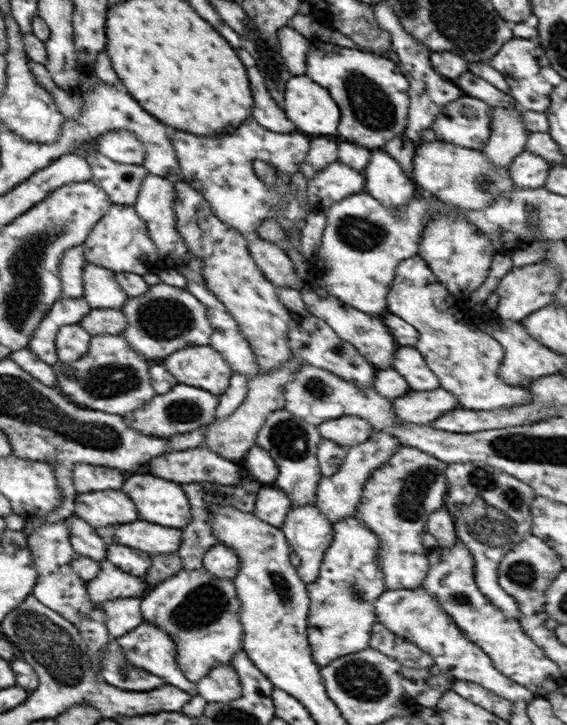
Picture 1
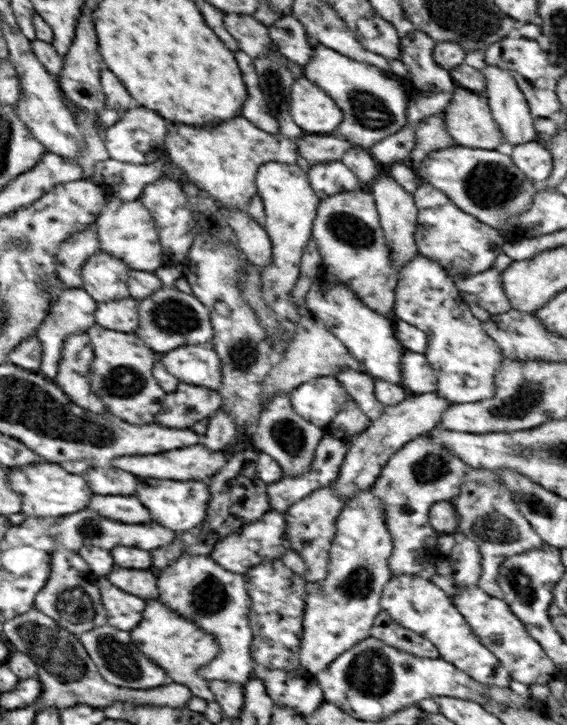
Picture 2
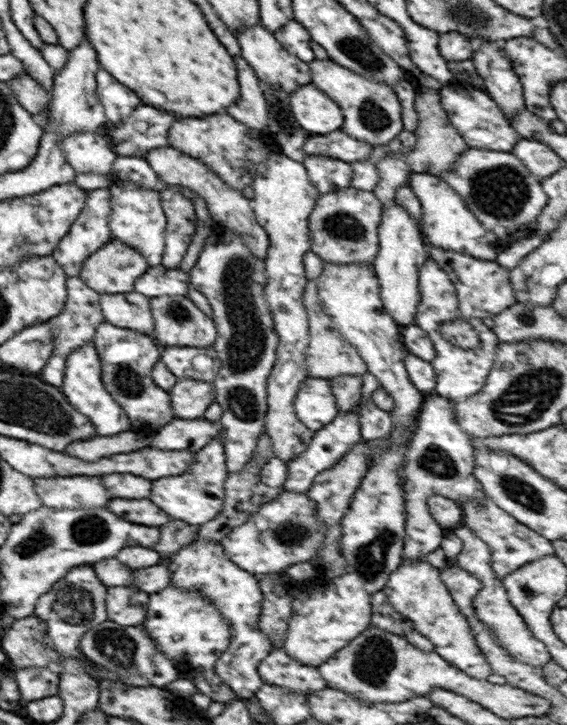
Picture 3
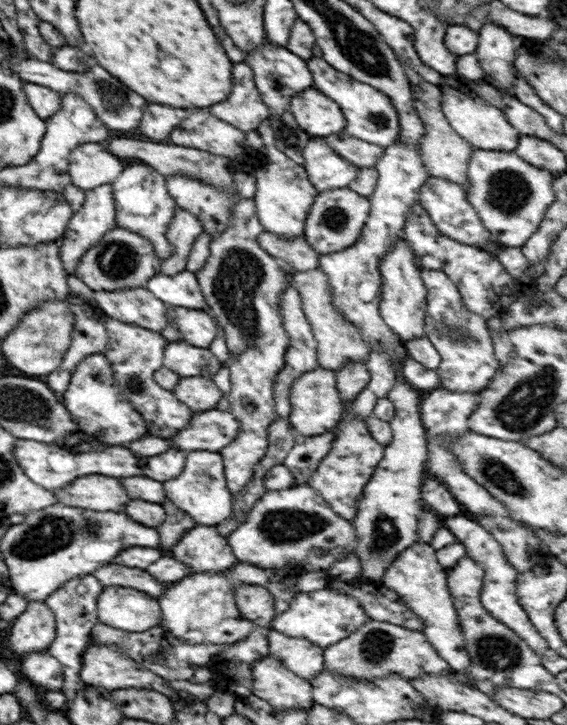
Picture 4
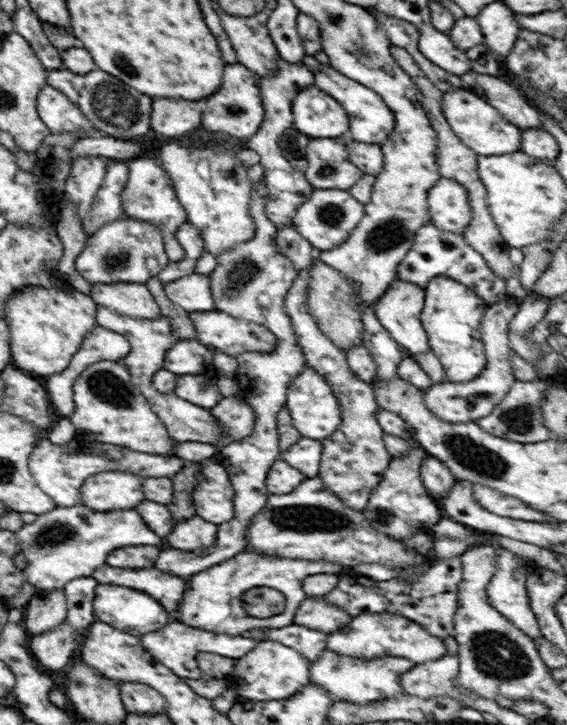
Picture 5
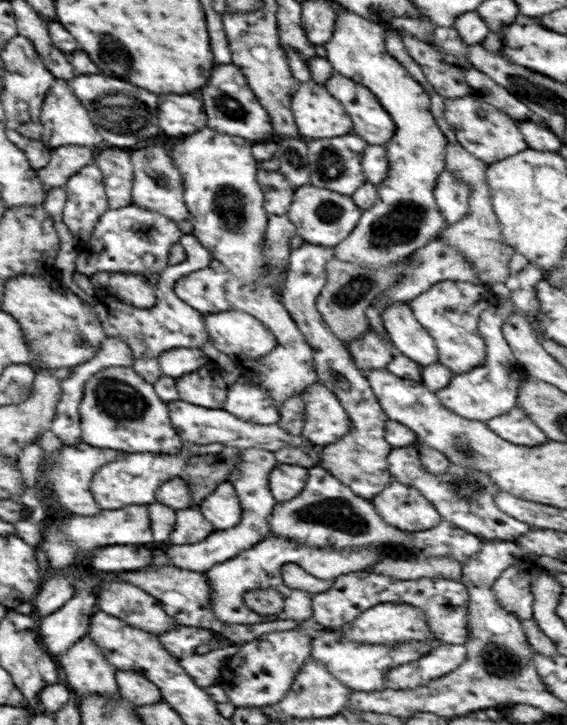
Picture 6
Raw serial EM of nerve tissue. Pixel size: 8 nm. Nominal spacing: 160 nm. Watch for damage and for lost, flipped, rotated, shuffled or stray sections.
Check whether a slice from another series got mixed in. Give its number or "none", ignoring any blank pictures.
none

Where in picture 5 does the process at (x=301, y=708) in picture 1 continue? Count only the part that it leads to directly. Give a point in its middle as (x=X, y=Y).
(x=310, y=644)

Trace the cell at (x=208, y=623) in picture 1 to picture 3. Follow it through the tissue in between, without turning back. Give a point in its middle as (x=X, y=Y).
(x=204, y=567)

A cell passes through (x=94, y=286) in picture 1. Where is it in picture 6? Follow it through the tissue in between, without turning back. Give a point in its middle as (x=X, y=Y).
(x=130, y=239)

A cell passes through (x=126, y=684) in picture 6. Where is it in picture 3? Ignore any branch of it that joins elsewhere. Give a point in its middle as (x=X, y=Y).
(x=153, y=707)

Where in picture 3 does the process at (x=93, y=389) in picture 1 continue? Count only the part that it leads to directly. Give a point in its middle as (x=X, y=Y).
(x=128, y=359)

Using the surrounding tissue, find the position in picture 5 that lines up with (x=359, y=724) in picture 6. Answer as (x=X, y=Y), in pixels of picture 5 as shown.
(x=359, y=724)

